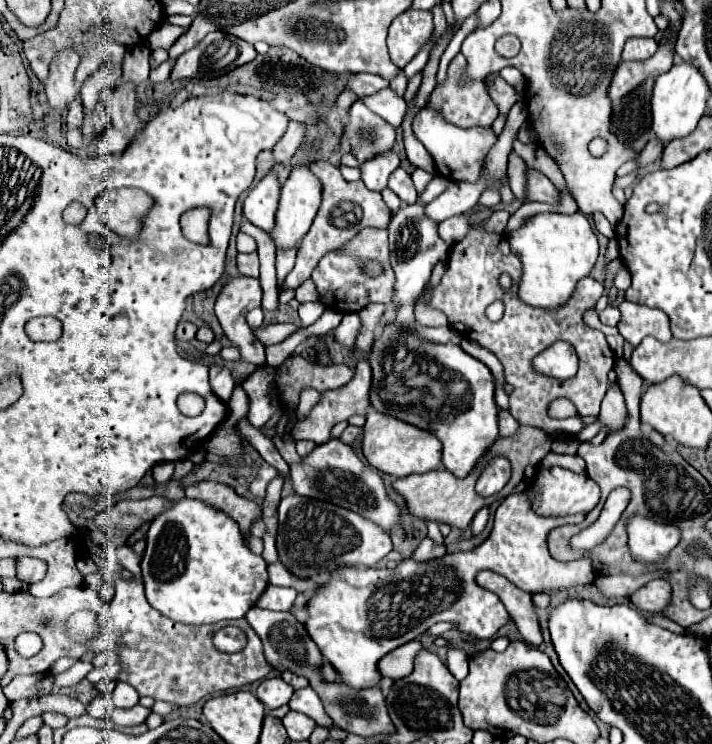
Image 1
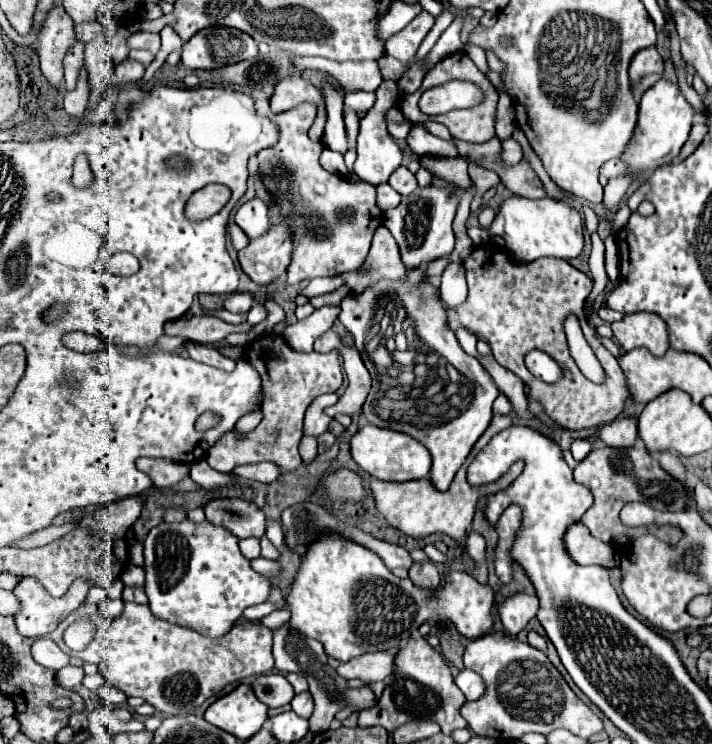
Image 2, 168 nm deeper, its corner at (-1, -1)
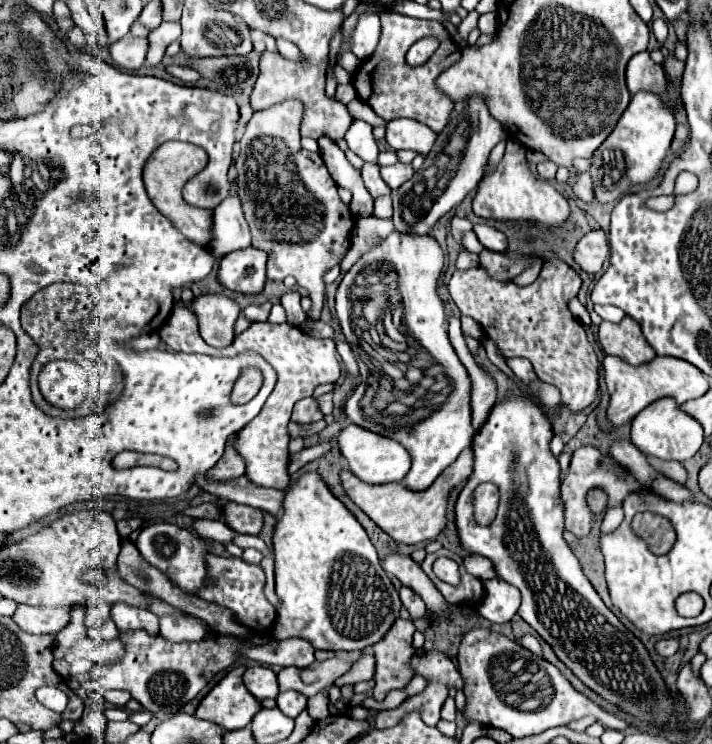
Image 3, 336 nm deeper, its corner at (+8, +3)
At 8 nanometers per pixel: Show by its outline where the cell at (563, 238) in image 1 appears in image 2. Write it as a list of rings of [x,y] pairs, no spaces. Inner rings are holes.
[[[521,196],[507,198],[499,206],[499,212],[493,224],[489,226],[489,232],[505,238],[507,248],[515,254],[515,258],[525,262],[533,262],[543,256],[569,260],[579,256],[583,250],[583,218],[567,202],[561,202],[549,196],[539,200],[521,198]]]

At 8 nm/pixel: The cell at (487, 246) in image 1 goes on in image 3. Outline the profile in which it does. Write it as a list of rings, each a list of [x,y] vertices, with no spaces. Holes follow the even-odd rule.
[[[548,258],[544,260],[540,276],[530,286],[524,286],[524,288],[518,288],[514,282],[494,280],[482,266],[468,268],[468,270],[456,270],[448,282],[448,288],[450,288],[450,298],[458,306],[460,314],[474,318],[482,326],[486,336],[496,344],[498,352],[504,358],[516,358],[516,356],[528,358],[534,366],[536,376],[542,382],[554,384],[560,390],[562,406],[566,406],[570,412],[582,412],[600,398],[598,380],[600,380],[602,366],[594,352],[594,346],[588,342],[584,326],[568,310],[568,302],[578,296],[580,284],[582,284],[582,278],[564,260]]]

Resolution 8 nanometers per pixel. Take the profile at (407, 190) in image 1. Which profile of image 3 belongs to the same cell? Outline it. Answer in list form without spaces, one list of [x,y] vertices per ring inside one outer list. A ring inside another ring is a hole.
[[[398,162],[398,164],[394,164],[394,166],[384,166],[384,168],[380,168],[380,172],[382,172],[384,182],[386,182],[392,190],[396,190],[398,186],[402,186],[402,184],[404,184],[406,180],[410,180],[412,174],[414,174],[412,166],[410,166],[410,164],[402,164],[402,162]]]

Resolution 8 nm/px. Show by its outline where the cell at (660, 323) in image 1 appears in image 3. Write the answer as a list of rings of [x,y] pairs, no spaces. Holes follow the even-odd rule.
[[[624,316],[624,320],[620,320],[618,324],[602,322],[598,340],[606,354],[620,356],[634,366],[644,364],[656,356],[654,348],[642,334],[642,328],[630,316]]]

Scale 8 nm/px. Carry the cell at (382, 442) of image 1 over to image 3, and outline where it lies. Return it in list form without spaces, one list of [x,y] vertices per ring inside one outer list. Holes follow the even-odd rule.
[[[348,424],[340,432],[338,444],[340,444],[342,456],[348,462],[350,472],[368,484],[402,482],[404,476],[408,474],[410,466],[412,466],[412,456],[408,454],[408,450],[400,442],[386,438],[386,436],[380,436],[380,434],[374,434],[374,432],[368,432],[356,424]]]

